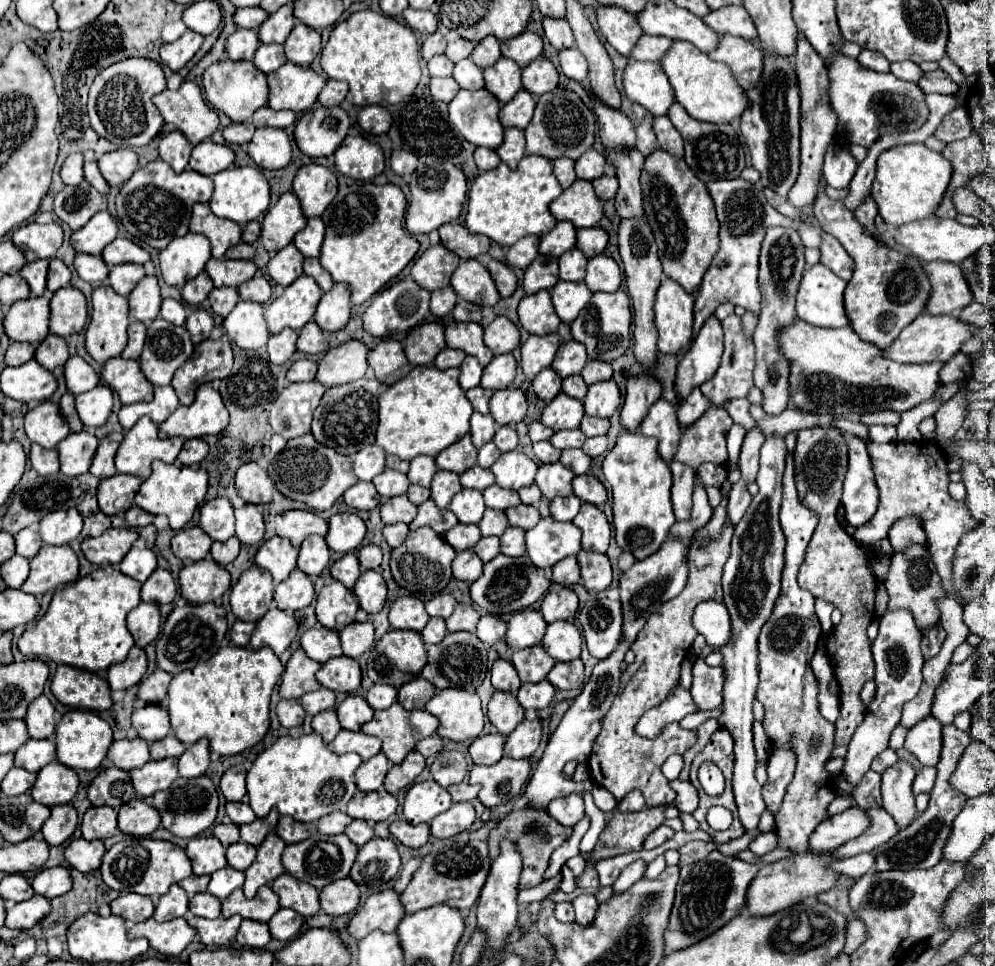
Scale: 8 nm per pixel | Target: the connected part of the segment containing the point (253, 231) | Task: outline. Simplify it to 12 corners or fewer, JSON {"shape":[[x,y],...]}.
{"shape":[[258,221],[246,223],[242,229],[242,241],[258,241],[260,225]]}

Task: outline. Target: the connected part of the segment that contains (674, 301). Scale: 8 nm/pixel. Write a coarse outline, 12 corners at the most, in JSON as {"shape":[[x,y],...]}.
{"shape":[[664,277],[656,291],[658,349],[690,345],[694,297]]}

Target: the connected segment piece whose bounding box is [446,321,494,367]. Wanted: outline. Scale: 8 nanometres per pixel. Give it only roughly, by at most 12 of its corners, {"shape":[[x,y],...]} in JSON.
{"shape":[[446,323],[446,345],[486,367],[494,355],[476,323]]}

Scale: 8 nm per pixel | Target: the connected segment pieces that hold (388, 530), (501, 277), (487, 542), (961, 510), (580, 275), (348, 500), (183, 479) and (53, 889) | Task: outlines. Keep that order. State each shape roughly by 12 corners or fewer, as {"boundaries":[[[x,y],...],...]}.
{"boundaries":[[[404,523],[384,527],[388,545],[400,547],[404,543],[408,525]],[[490,261],[488,271],[500,297],[516,291],[516,275],[508,265]],[[482,537],[476,543],[478,557],[486,563],[500,553],[498,537]],[[868,443],[880,505],[854,531],[874,545],[918,515],[954,595],[952,557],[978,523],[948,493],[934,443]],[[576,247],[558,259],[560,279],[584,281],[588,257]],[[356,483],[344,493],[344,503],[358,511],[380,505],[372,483]],[[152,463],[136,505],[184,529],[204,501],[208,473]],[[50,867],[36,873],[32,889],[46,899],[72,889],[70,871]]]}

